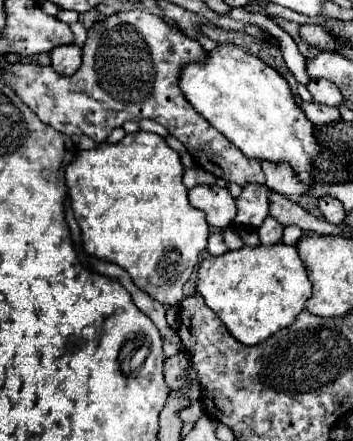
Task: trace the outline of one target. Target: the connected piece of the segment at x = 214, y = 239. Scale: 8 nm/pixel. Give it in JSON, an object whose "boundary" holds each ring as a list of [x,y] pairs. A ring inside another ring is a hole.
{"boundary":[[[212,231],[212,233],[210,233],[206,251],[208,251],[210,255],[220,255],[220,253],[226,253],[226,245],[222,245],[222,235],[220,235],[220,231]]]}

